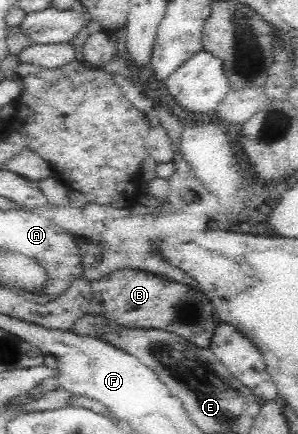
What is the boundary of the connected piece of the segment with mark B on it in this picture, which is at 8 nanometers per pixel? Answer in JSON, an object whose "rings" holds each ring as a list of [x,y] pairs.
{"rings":[[[123,268],[92,281],[93,299],[90,312],[103,314],[128,328],[145,328],[168,331],[194,343],[196,347],[208,349],[215,328],[220,321],[214,305],[199,289],[195,291],[184,283],[169,281],[159,275],[143,270]]]}

